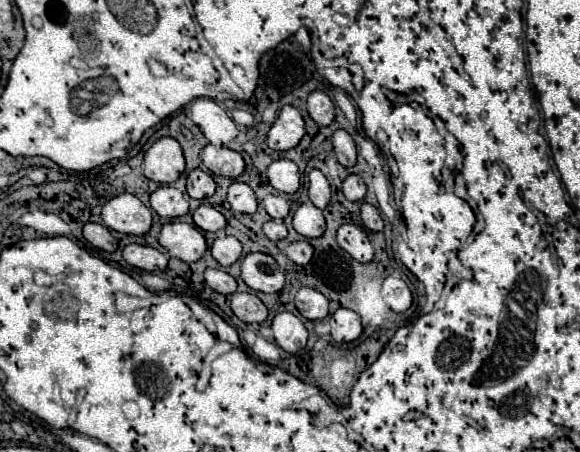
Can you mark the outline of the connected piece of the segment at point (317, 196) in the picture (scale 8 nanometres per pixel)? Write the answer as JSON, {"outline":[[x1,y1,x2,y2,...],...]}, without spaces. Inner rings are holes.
{"outline":[[312,170,308,174,308,196,310,196,310,202,320,210,324,210,330,202,330,196,332,196,330,182,320,170]]}

